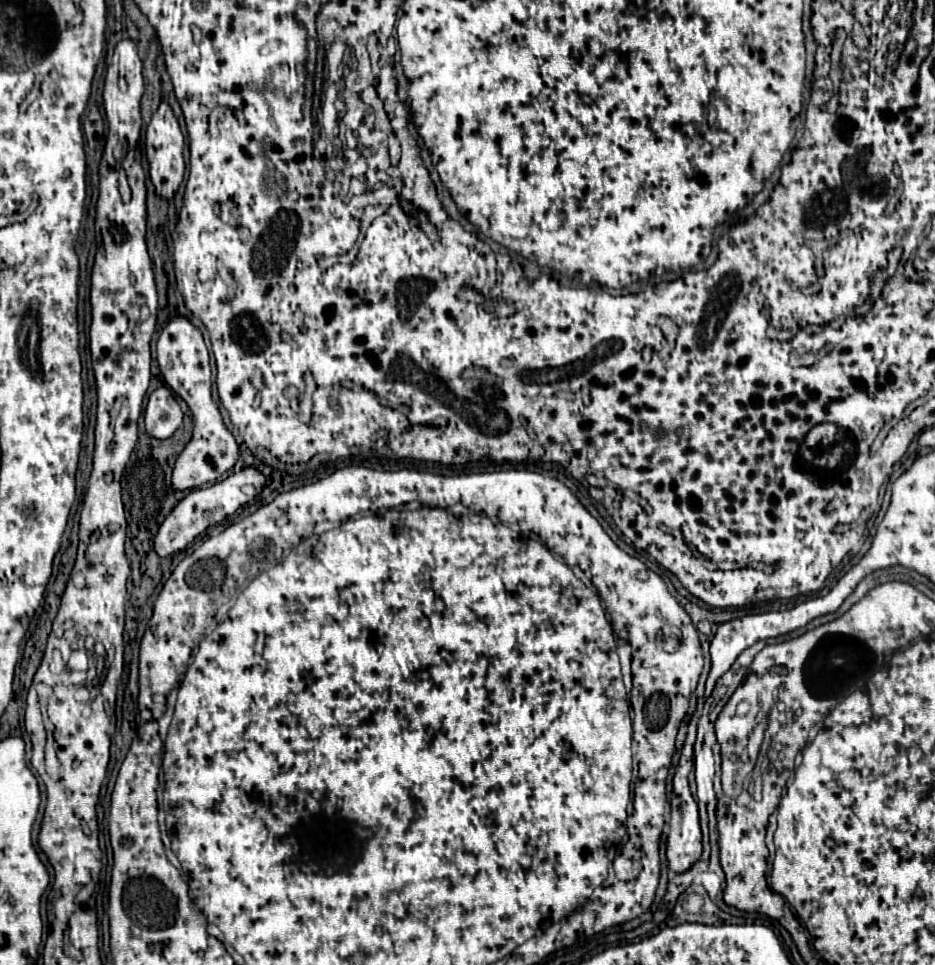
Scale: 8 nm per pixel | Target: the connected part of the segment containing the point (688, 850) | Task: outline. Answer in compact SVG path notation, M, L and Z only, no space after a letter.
M686 743L682 749L682 757L680 763L676 767L676 775L672 781L672 819L670 819L670 833L668 833L668 849L666 849L666 857L668 857L668 867L676 873L688 871L702 855L702 833L700 833L700 823L698 823L698 807L696 801L692 797L690 791L690 773L694 769L694 761L692 761L692 743Z

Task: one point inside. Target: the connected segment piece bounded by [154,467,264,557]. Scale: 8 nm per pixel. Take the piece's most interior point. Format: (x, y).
(203, 507)

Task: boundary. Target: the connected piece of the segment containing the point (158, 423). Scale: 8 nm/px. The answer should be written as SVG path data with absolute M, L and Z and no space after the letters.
M160 387L148 397L144 411L146 431L156 439L168 439L182 423L182 411L170 389Z

